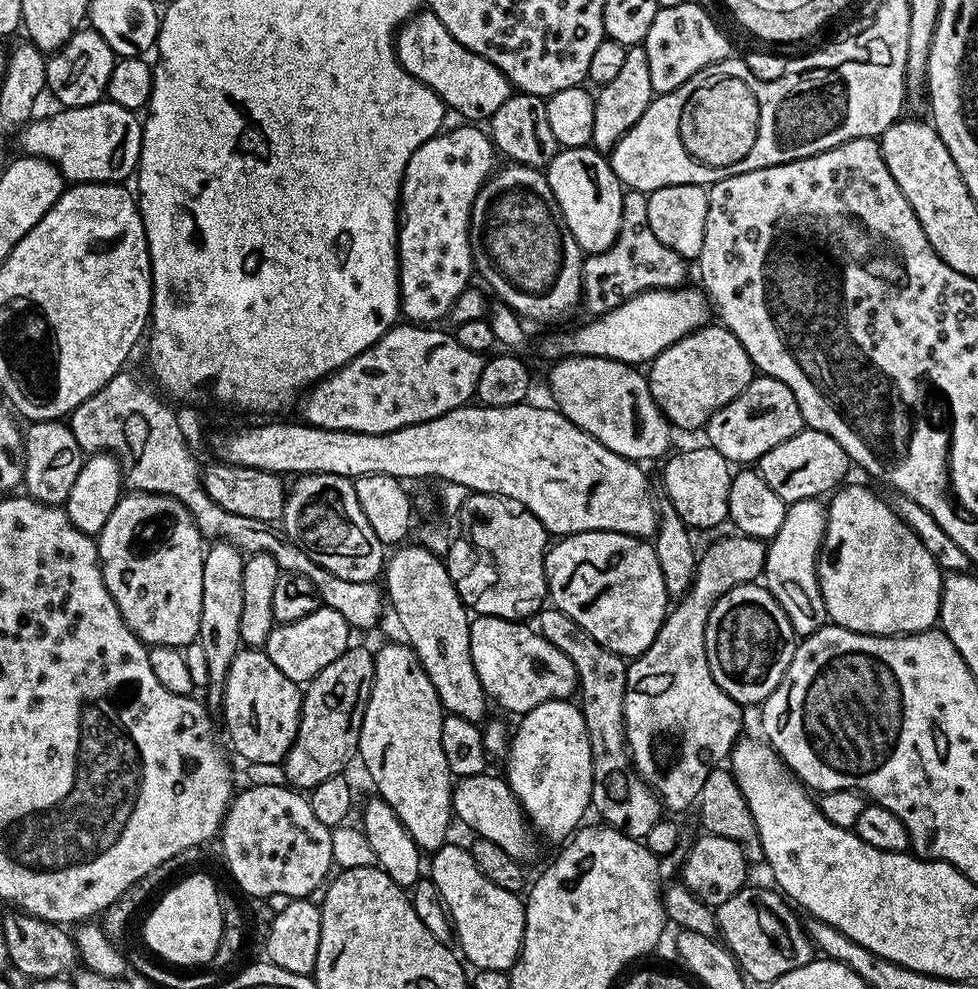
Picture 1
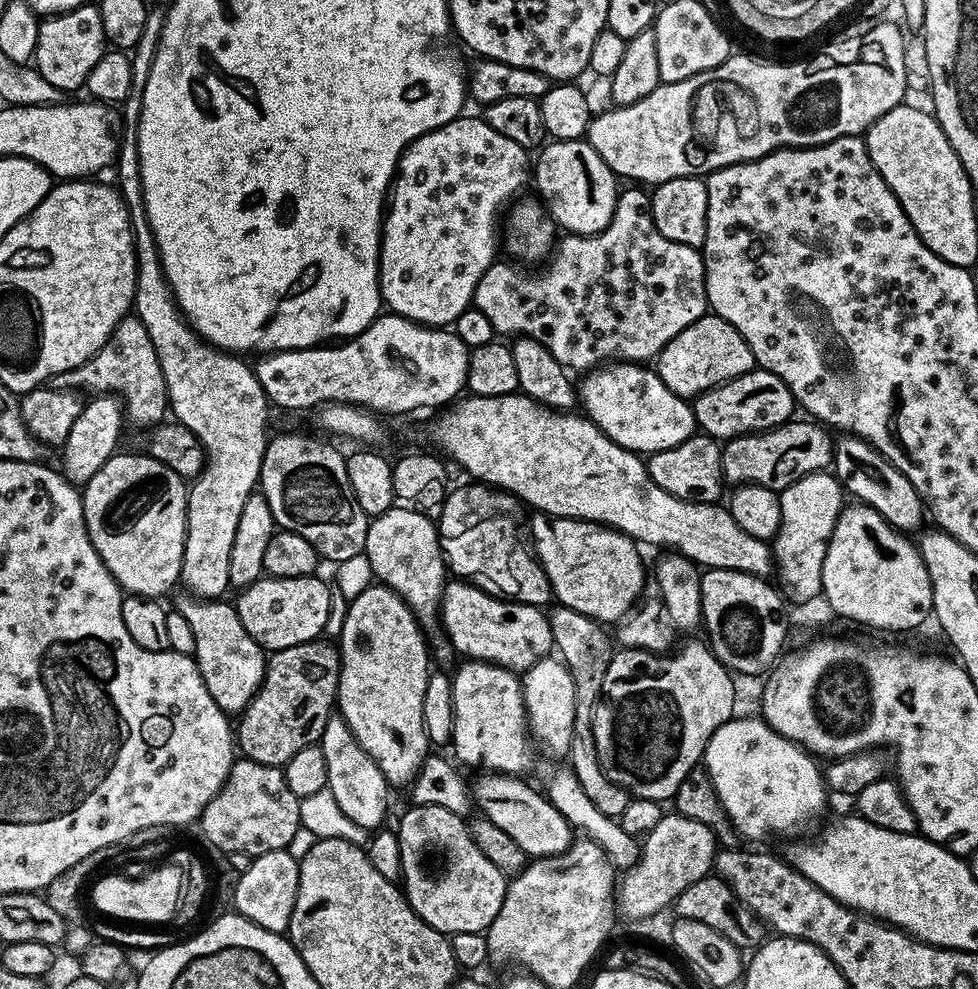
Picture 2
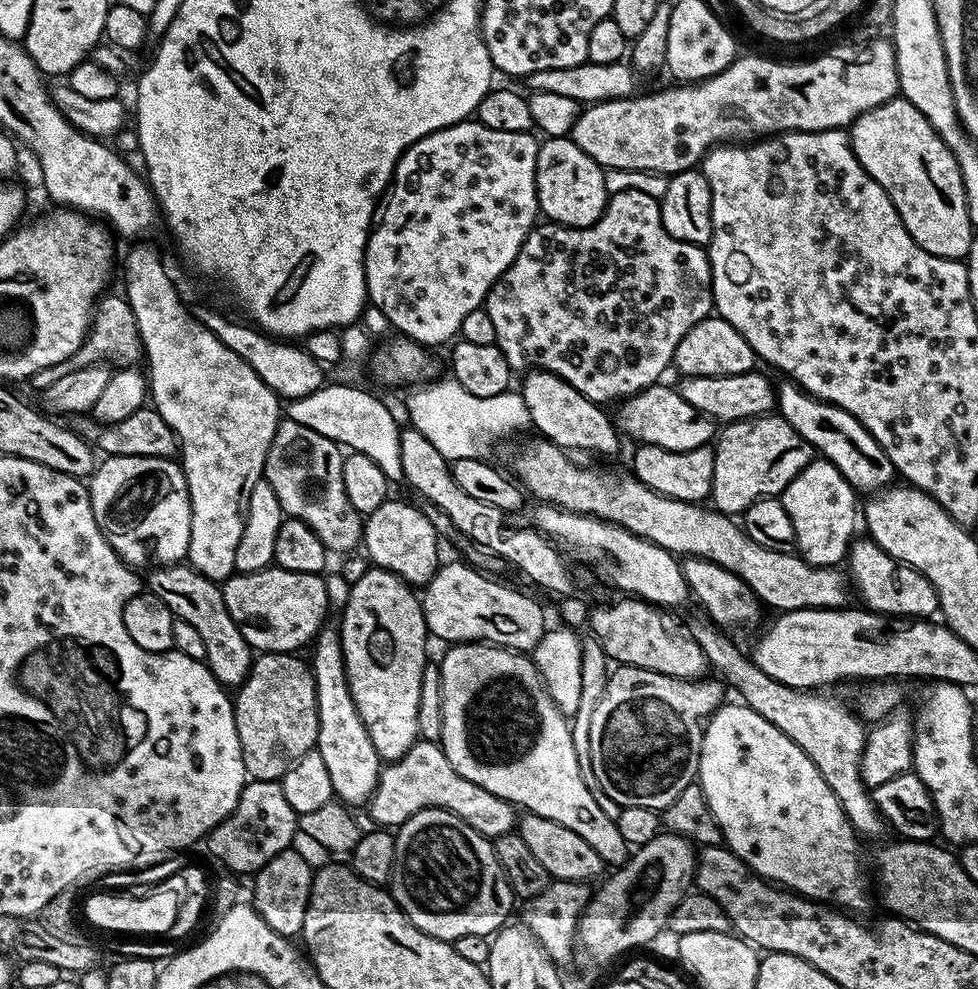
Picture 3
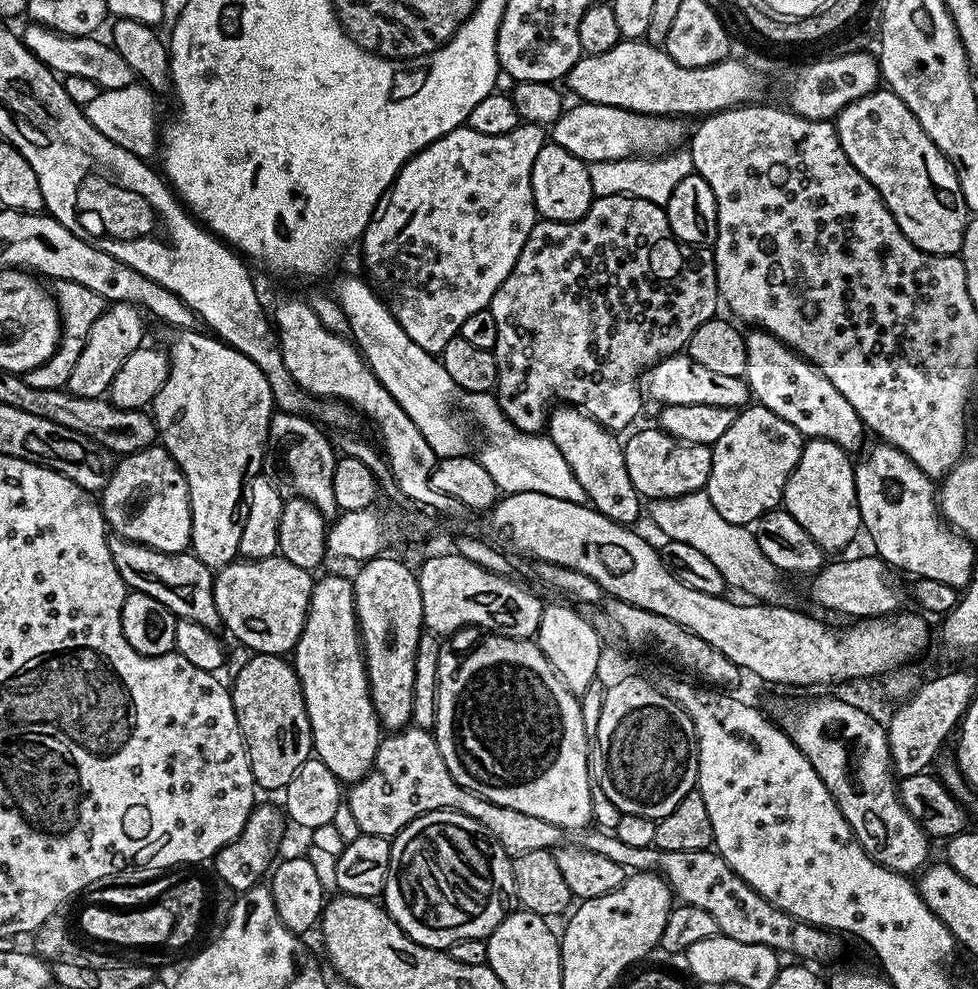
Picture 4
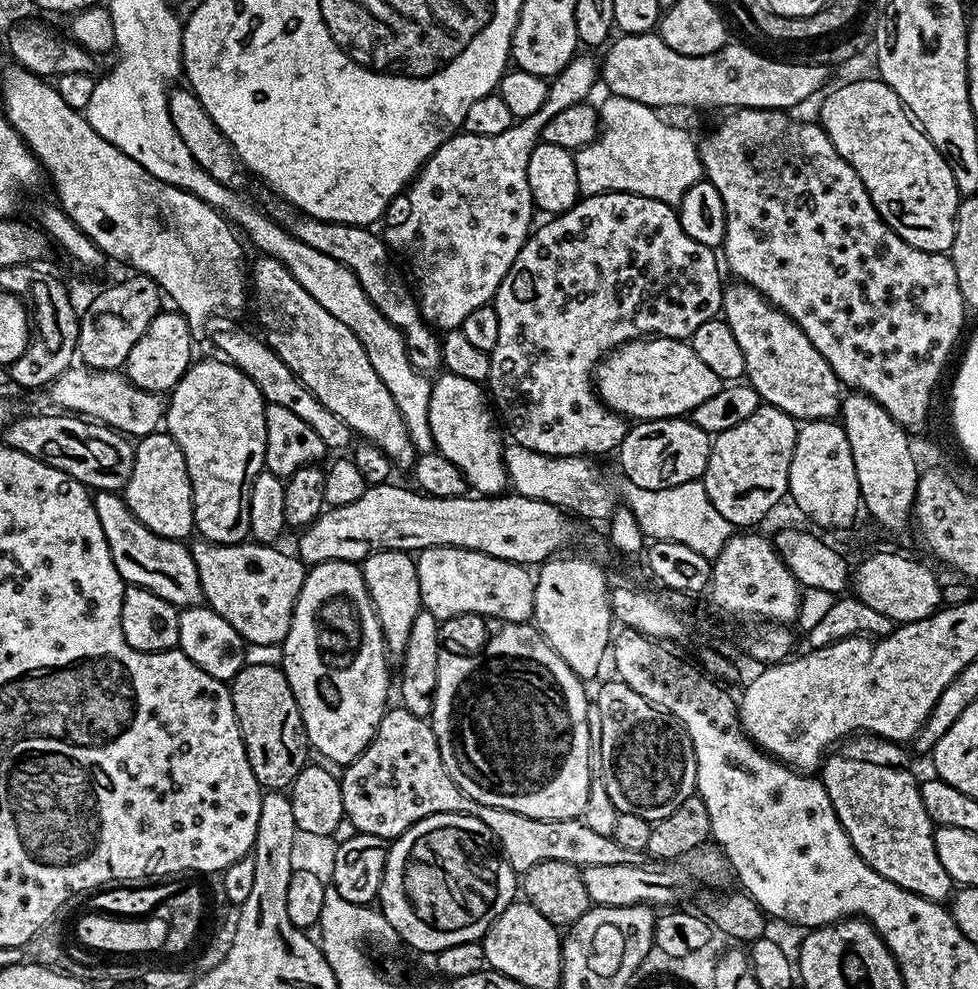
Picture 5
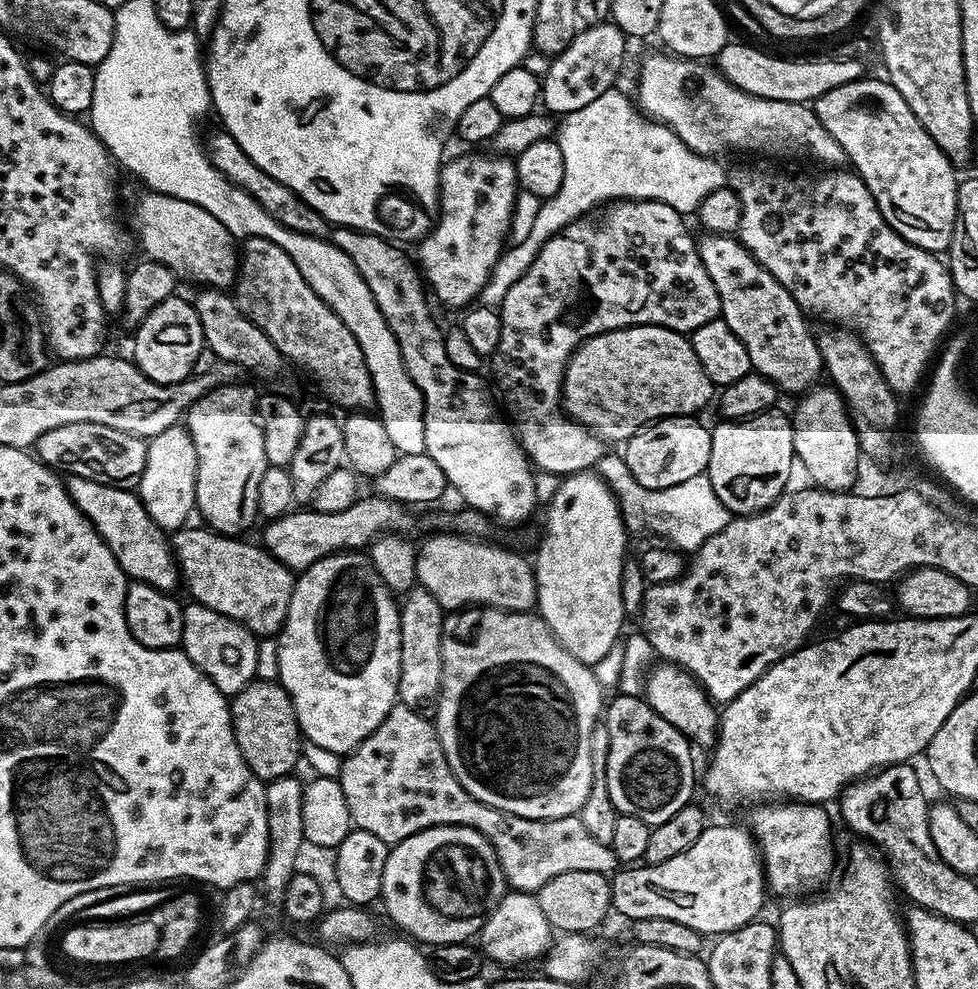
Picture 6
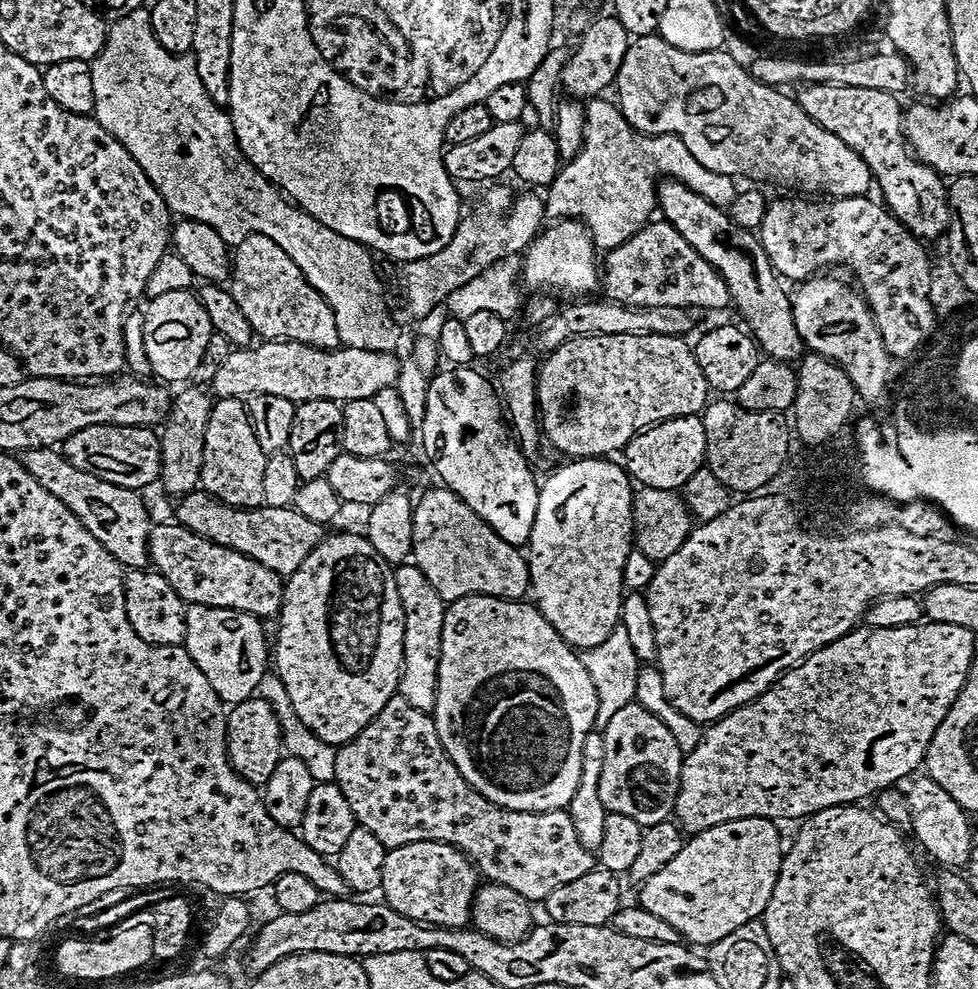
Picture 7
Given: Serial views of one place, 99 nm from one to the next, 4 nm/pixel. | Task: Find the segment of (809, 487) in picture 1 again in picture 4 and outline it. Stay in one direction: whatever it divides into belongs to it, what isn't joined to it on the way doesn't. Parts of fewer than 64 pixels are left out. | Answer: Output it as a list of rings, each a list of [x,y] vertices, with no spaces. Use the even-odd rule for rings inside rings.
[[[752,402],[739,409],[726,434],[711,445],[712,465],[706,491],[714,510],[726,522],[745,526],[773,511],[781,503],[784,487],[798,466],[805,443],[805,437],[794,426],[766,406]]]

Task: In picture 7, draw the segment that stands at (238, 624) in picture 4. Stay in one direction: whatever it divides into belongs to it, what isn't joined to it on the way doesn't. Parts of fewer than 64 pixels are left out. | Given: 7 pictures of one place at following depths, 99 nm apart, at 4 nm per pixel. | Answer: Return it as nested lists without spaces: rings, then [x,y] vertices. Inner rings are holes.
[[[175,522],[153,523],[148,535],[148,559],[151,567],[174,586],[185,605],[242,610],[261,618],[280,615],[285,581],[277,572],[238,550],[210,542],[210,538],[202,538],[202,534],[194,534],[194,530],[186,526]]]

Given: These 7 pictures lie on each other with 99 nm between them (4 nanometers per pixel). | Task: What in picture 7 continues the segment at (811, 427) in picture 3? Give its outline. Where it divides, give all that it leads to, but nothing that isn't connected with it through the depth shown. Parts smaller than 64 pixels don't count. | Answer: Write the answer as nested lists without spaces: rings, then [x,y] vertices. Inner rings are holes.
[[[671,178],[657,185],[657,205],[663,219],[672,224],[682,238],[690,242],[700,257],[710,262],[726,282],[729,301],[742,314],[745,327],[761,351],[784,363],[799,361],[806,347],[796,330],[791,312],[791,297],[782,288],[779,275],[766,257],[759,237],[749,228],[738,226],[725,209],[710,203],[700,194]]]

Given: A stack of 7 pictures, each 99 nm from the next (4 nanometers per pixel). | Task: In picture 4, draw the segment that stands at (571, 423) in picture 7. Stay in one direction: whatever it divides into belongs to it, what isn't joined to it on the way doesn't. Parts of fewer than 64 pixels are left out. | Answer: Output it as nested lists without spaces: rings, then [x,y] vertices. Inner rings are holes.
[[[687,354],[667,356],[666,359],[652,365],[646,373],[646,392],[649,397],[652,395],[657,400],[657,405],[660,406],[665,404],[722,406],[739,410],[750,400],[748,382],[744,376],[718,374],[699,362],[694,362],[694,358],[690,358]]]

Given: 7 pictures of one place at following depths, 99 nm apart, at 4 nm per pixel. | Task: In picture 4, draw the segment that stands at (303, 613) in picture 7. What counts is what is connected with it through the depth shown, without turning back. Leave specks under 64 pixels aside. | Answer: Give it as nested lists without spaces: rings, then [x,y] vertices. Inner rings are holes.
[[[324,576],[313,583],[304,629],[294,649],[295,656],[296,680],[309,712],[315,755],[341,782],[351,786],[370,770],[382,739],[382,729],[368,689],[368,671],[360,643],[360,621],[356,619],[356,596],[352,592],[352,580],[349,577]]]

